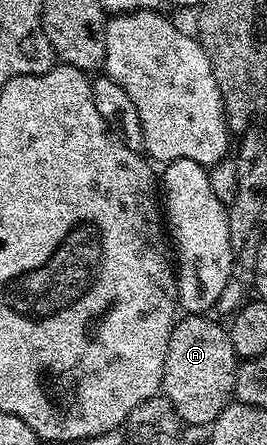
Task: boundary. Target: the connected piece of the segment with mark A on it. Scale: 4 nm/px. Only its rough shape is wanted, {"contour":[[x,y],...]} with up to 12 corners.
{"contour":[[207,315],[171,329],[162,396],[184,426],[231,404],[230,332]]}

